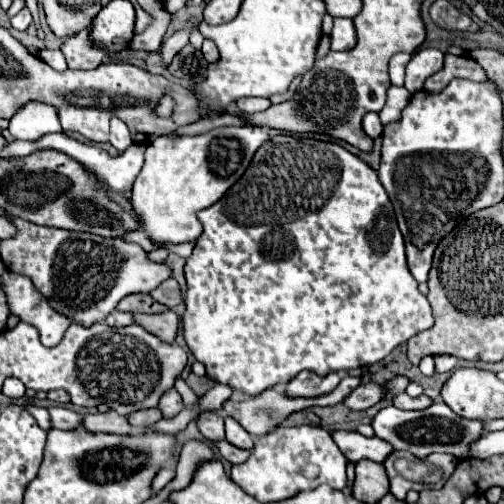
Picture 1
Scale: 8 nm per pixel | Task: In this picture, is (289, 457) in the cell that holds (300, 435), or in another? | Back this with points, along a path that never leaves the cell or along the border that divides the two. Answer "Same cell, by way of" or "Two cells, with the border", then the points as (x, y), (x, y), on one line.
Same cell, by way of (287, 454)

